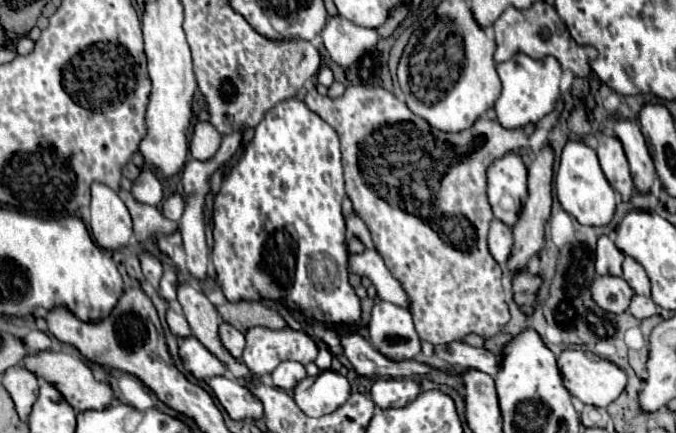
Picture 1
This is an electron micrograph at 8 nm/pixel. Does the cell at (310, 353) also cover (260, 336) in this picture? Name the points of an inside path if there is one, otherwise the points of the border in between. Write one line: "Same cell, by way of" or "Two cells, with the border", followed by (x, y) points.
Same cell, by way of (295, 335)

